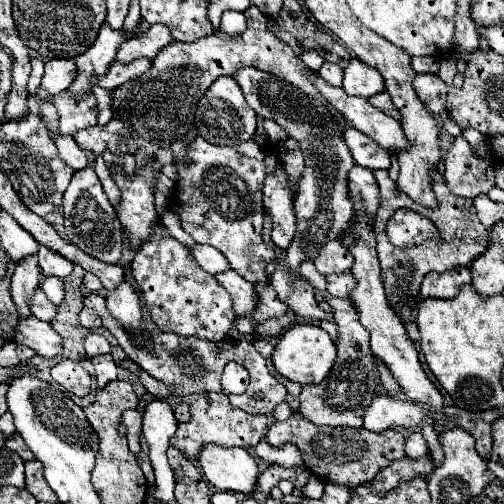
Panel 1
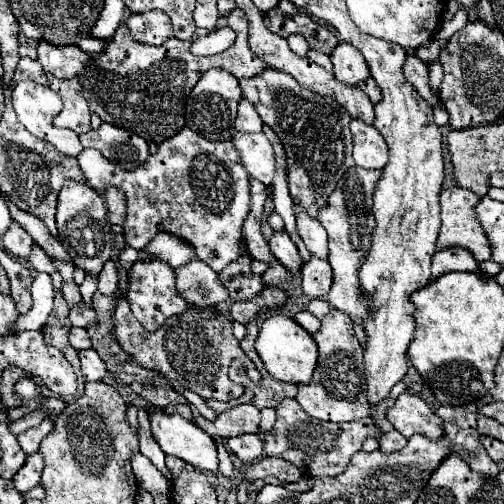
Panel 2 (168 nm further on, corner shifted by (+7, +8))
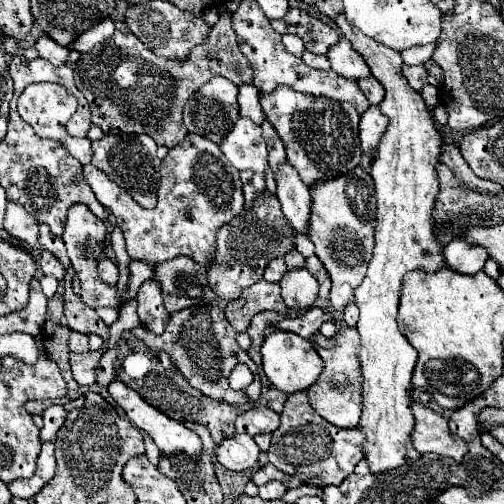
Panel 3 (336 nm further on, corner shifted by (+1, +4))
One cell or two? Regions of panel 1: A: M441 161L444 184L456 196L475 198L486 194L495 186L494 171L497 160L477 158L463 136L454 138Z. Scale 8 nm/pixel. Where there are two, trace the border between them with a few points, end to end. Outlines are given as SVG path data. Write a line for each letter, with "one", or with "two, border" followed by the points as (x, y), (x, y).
A: one

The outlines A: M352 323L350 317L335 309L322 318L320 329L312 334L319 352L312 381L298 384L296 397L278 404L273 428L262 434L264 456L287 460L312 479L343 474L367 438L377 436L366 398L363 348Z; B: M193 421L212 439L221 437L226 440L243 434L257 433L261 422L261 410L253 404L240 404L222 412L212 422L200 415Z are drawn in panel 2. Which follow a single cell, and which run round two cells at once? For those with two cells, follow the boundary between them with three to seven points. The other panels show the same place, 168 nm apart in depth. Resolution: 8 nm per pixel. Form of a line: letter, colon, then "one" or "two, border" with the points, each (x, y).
A: two, border (295, 398), (297, 403), (308, 414), (318, 419), (342, 422), (370, 417)
B: one

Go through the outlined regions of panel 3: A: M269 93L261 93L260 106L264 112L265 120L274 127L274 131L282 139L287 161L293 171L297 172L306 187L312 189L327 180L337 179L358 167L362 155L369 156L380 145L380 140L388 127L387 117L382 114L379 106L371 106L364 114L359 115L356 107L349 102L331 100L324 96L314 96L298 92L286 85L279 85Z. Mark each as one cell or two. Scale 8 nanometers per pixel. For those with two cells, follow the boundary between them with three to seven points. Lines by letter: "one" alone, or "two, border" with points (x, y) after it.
A: two, border (360, 115), (358, 120), (358, 138), (362, 154)

